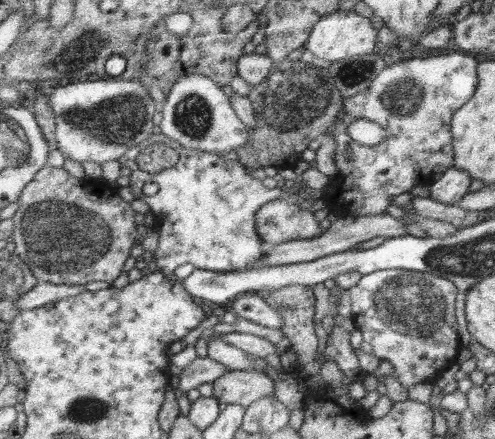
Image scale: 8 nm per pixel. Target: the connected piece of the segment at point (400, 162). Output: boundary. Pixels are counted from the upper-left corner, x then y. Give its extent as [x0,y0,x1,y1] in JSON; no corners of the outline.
[321,52,477,217]

